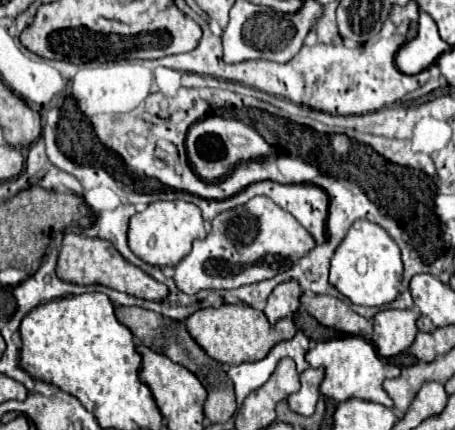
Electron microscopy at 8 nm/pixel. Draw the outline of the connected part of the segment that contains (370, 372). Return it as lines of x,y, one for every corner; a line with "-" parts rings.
344,337
340,339
332,339
332,341
324,341
318,343
314,349
310,349
306,353
306,361
312,361
312,367
324,367
326,369
326,377
320,385
320,393
324,397
330,397
334,401
346,401
352,397
364,399
364,401
374,401
386,407
392,407
392,399
388,397
388,393
384,391
382,383
386,379
394,379
400,375
400,369
396,365
390,365
386,359
382,359
374,345
364,341
362,337

